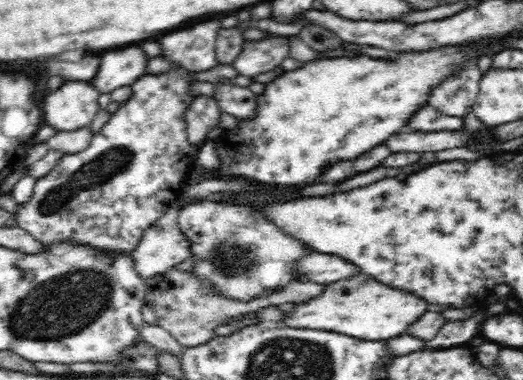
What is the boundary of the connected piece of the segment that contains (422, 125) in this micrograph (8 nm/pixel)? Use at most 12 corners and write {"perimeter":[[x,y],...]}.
{"perimeter":[[430,105],[418,109],[404,132],[458,131],[464,120]]}

